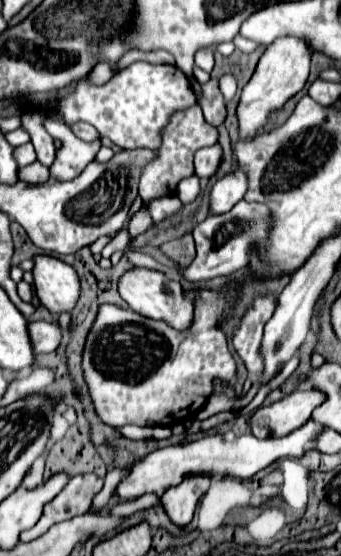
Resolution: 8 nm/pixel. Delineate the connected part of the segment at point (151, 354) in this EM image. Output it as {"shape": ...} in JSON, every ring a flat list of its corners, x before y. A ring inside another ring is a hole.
{"shape":[[209,290,185,292,195,302,195,320,189,332,173,332,167,324,143,318,141,314,125,308,117,308,105,304,99,308,97,320,93,324,93,332,87,338,83,352,83,372,85,382,89,386,93,404,101,420,113,428,121,428,127,424,135,426,173,426,181,424,189,414,197,414,209,396,213,394,213,380,223,380,229,388,237,386,237,366,227,348,225,334,219,328,219,318,227,314,229,302,233,294,219,294]]}

